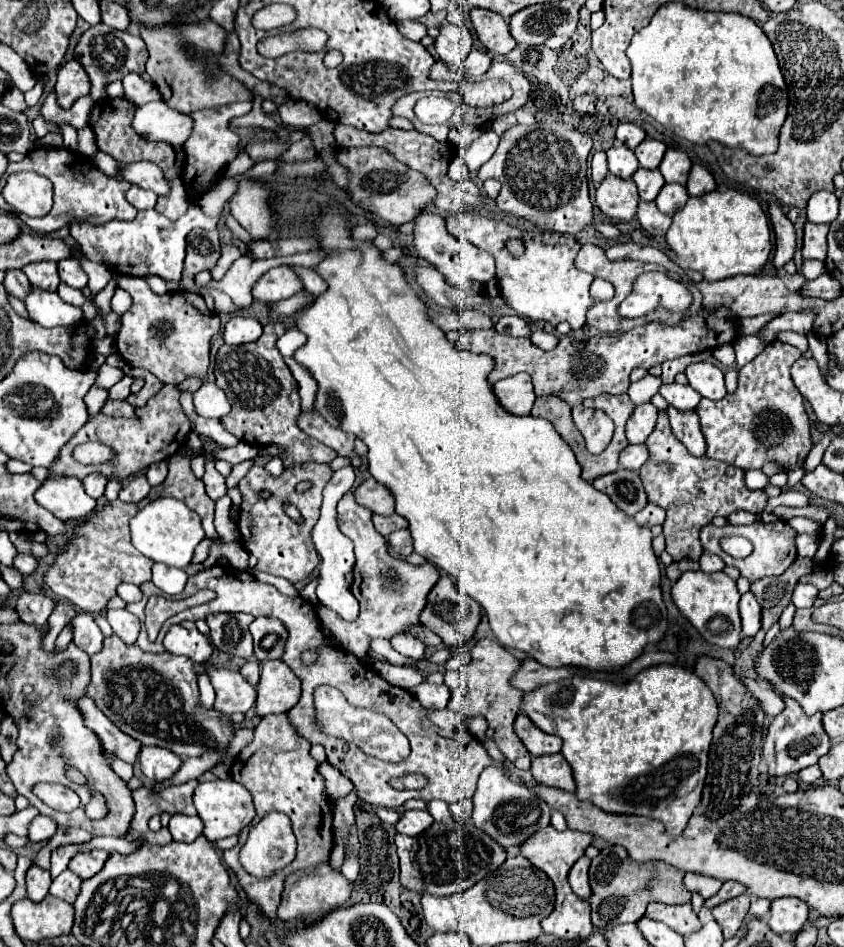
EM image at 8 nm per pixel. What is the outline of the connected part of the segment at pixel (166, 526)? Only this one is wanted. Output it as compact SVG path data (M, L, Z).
M162 497L146 505L142 511L136 513L136 517L130 519L132 529L132 545L144 553L146 557L184 569L194 557L196 545L206 537L200 517L186 507L186 503L174 499L174 497Z

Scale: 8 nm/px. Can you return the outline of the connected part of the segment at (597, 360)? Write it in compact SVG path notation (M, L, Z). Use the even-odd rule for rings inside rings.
M702 309L698 317L686 319L678 327L660 327L656 323L650 323L646 327L638 327L628 333L620 333L612 337L588 337L588 339L562 337L558 347L554 347L552 351L542 351L528 337L516 339L510 335L502 335L494 329L466 331L460 335L460 339L454 345L458 349L466 349L472 353L488 353L496 359L496 367L488 377L490 383L496 383L500 379L526 371L532 375L534 391L538 397L542 395L562 397L572 407L574 425L586 439L588 451L598 455L612 441L612 435L608 435L608 423L612 423L612 419L600 409L584 407L582 401L590 395L600 395L600 393L612 393L612 395L626 393L630 385L628 375L634 367L650 369L654 365L662 365L668 359L692 355L704 349L714 349L716 345L732 341L734 335L718 335L718 321L726 321L726 319L730 319L726 311Z

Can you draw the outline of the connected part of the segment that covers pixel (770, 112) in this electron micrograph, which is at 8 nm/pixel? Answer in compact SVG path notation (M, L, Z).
M668 3L668 5L662 5L656 11L656 15L652 17L652 21L634 35L626 55L632 63L630 81L632 81L632 91L636 97L636 107L644 109L660 125L664 125L666 129L670 129L678 137L682 137L690 143L696 143L696 145L706 145L708 141L718 141L726 147L744 149L750 155L766 155L766 153L774 153L778 149L778 133L780 133L780 129L786 121L786 115L788 115L788 87L786 87L784 77L780 73L778 59L774 55L774 49L770 47L770 41L766 39L762 27L758 23L754 23L752 19L746 19L744 15L738 15L738 13L704 13L704 11L700 13L700 11L684 7L682 3Z

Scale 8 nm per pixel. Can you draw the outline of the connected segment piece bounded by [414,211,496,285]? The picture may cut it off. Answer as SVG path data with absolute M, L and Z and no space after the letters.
M420 213L414 219L414 251L434 263L434 267L446 277L448 283L452 285L462 285L464 281L478 281L478 283L488 283L496 275L496 263L494 257L472 243L460 243L446 231L446 223L440 215L436 213Z

